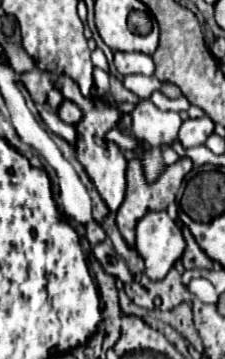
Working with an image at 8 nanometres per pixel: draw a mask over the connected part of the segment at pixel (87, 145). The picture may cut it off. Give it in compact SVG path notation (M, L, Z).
M59 76L55 88L63 94L63 98L75 102L81 108L83 118L75 126L77 128L77 144L75 144L75 148L77 148L77 160L87 170L89 178L93 180L97 192L101 194L103 202L109 206L109 210L117 212L117 208L119 208L119 204L123 202L123 196L125 196L125 168L127 168L127 160L125 160L121 148L115 142L107 142L105 140L105 134L109 130L117 128L123 112L119 108L111 106L107 98L85 98L79 92L79 86L69 76Z

